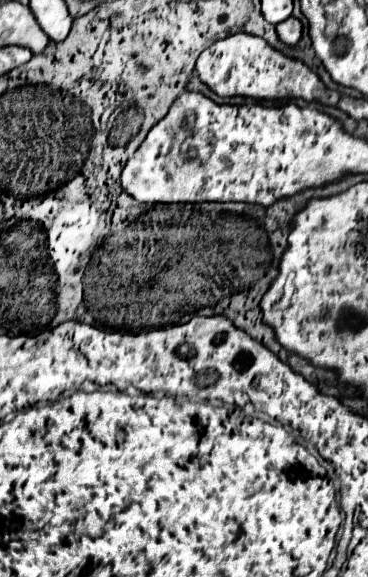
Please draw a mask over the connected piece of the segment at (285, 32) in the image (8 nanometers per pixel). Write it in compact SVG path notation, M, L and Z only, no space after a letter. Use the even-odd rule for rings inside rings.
M290 16L290 18L286 18L284 22L280 22L280 24L276 26L276 30L278 30L278 38L280 38L284 44L294 46L294 44L300 40L300 36L302 36L302 22L300 22L298 18Z

